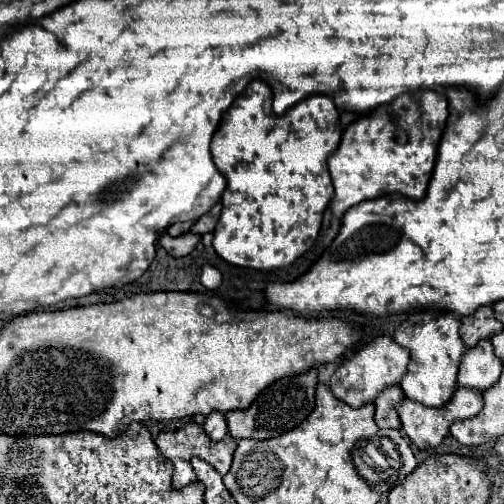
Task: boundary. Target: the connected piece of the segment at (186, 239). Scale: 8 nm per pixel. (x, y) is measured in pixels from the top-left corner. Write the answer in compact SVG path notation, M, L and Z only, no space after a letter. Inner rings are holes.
M164 232L159 239L160 245L172 255L172 257L184 257L196 248L196 243L200 241L200 235L194 233L186 233L178 237L172 237L167 232Z

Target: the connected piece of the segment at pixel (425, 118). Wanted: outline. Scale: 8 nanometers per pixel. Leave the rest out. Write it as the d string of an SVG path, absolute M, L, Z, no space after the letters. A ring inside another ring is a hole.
M430 91L422 93L418 101L414 101L414 97L398 97L390 109L386 105L386 109L378 109L374 117L358 117L354 123L350 123L342 133L338 149L328 159L328 169L334 181L334 197L330 201L332 213L342 217L352 205L390 193L400 193L414 201L424 197L446 119L446 95L440 91ZM396 131L404 131L408 141L398 143Z

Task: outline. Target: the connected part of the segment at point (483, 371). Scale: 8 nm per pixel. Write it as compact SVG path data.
M490 339L478 341L476 347L468 349L462 357L458 371L458 385L486 391L498 381L502 373L502 361L496 357Z

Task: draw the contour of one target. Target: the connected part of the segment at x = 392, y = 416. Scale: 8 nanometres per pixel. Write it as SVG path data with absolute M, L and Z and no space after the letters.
M400 385L384 389L376 399L376 423L380 427L392 427L392 429L400 429L400 417L396 411L396 405L404 399L404 391Z

